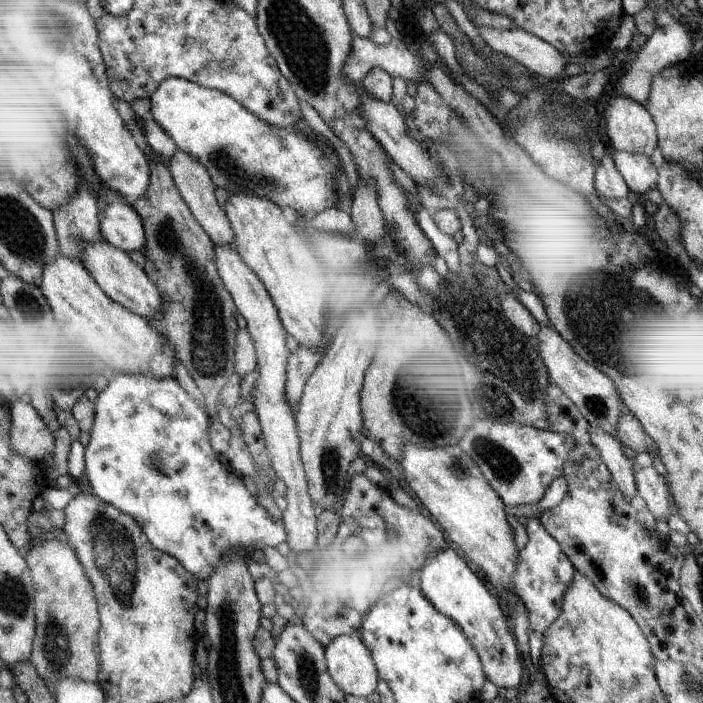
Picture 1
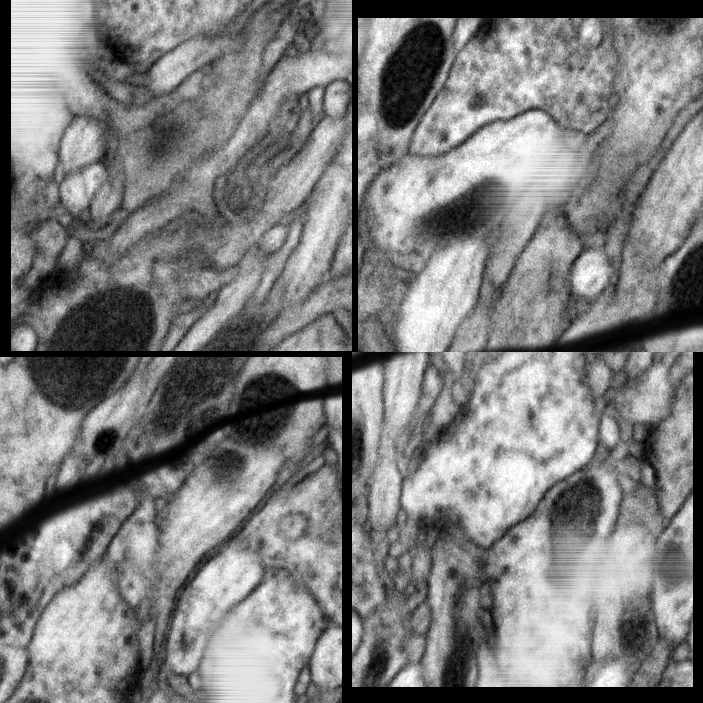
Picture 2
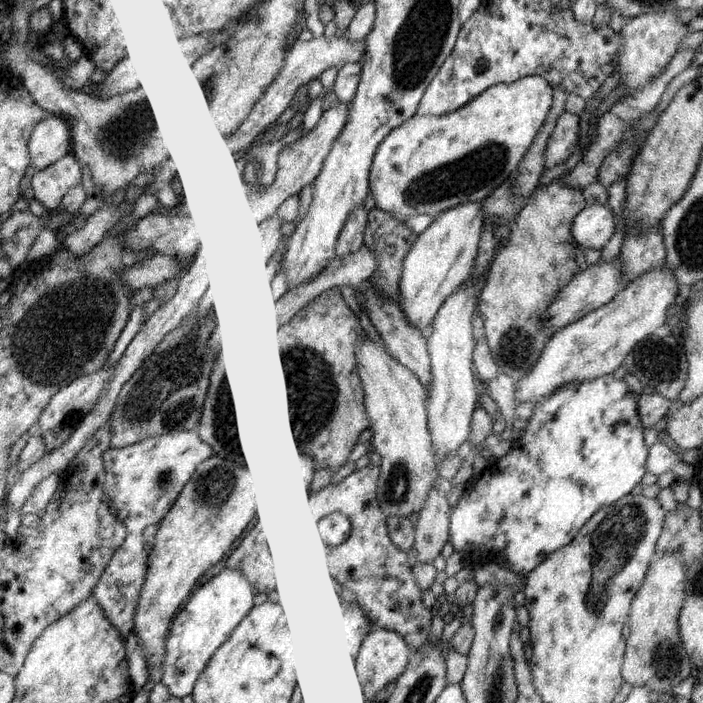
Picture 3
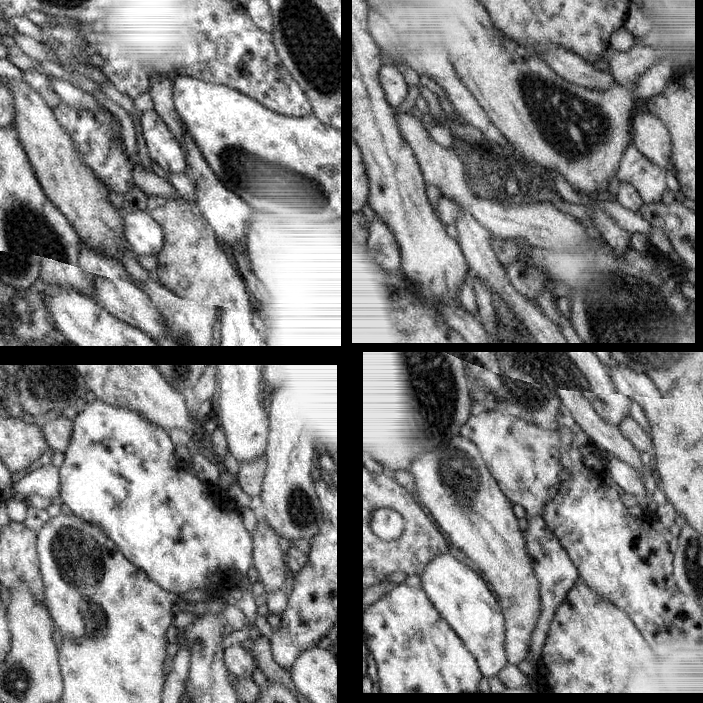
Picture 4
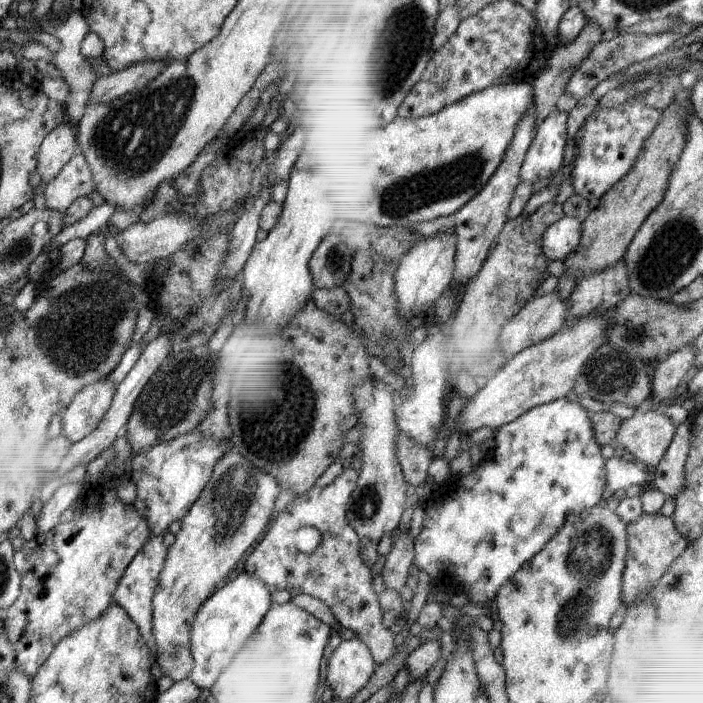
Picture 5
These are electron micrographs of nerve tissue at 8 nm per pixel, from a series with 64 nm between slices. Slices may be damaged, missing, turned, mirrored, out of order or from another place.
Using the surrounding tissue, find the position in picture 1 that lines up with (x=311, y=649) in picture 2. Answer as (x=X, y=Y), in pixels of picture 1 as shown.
(x=375, y=660)

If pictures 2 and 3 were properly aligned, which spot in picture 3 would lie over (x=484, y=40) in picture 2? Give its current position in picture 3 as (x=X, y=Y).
(x=489, y=7)

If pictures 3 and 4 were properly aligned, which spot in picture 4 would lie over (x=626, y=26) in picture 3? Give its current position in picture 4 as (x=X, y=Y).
(x=88, y=24)

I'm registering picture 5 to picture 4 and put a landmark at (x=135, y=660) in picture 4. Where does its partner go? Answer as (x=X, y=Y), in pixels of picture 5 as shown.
(x=533, y=651)

